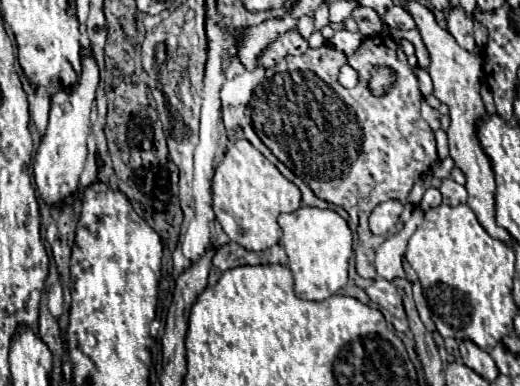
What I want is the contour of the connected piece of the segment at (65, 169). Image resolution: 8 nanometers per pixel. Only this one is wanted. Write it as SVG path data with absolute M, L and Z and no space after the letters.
M81 50L81 58L83 58L83 74L81 74L77 86L59 90L51 98L49 126L37 148L35 162L33 162L35 184L39 190L39 196L49 206L63 204L63 200L67 200L67 196L73 196L79 190L79 176L81 176L85 160L87 160L89 112L91 112L91 102L95 98L95 88L99 84L99 70L97 70L95 60L91 58L89 50Z

